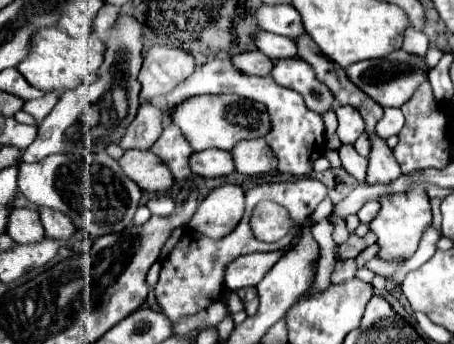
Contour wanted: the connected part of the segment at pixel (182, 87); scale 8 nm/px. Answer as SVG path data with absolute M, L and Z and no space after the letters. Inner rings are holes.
M210 59L202 67L196 67L196 71L188 79L178 83L174 87L174 91L170 91L166 95L164 107L170 109L172 105L178 105L178 101L184 101L186 97L206 95L206 93L234 93L234 95L240 95L250 101L258 101L258 103L266 105L268 115L270 115L270 131L266 133L264 139L272 147L272 151L278 159L280 173L288 173L294 177L310 175L314 161L324 155L326 135L324 135L324 125L322 125L320 115L306 109L300 93L294 93L292 89L276 85L270 75L266 75L266 77L244 75L232 67L230 59Z

